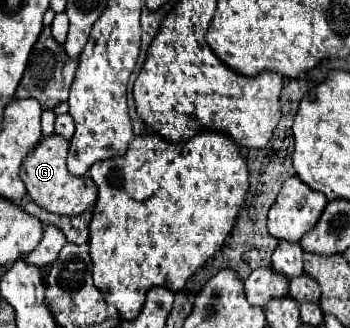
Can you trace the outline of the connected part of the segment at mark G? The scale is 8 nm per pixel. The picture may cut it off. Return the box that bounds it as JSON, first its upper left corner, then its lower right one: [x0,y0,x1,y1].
[20,134,96,216]

